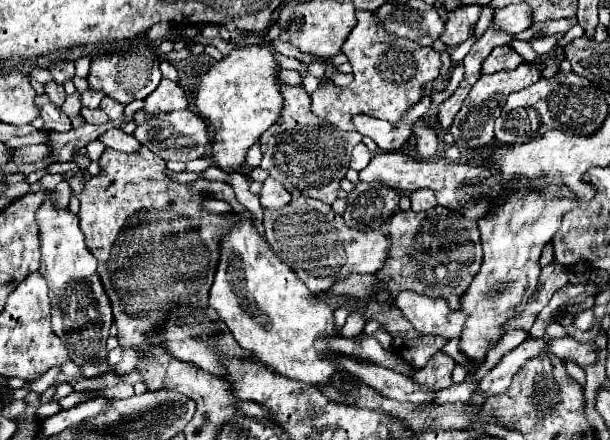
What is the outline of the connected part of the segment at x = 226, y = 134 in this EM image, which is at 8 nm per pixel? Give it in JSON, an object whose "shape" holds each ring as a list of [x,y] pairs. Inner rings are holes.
{"shape":[[[246,45],[230,51],[202,75],[196,93],[196,111],[214,131],[216,143],[210,159],[224,173],[240,171],[248,149],[278,119],[282,109],[280,89],[276,83],[278,69],[280,65],[272,59],[270,47]]]}

